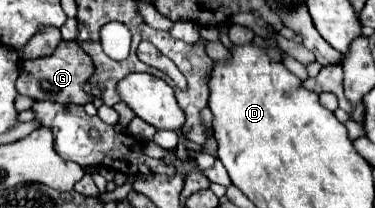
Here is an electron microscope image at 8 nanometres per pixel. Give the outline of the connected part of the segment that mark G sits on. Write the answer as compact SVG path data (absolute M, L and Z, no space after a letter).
M61 42L57 50L51 56L39 58L39 60L23 60L19 64L19 78L17 78L17 90L23 96L29 96L33 100L49 100L59 104L81 104L93 102L93 96L87 94L85 86L91 80L91 74L95 72L95 66L91 58L81 50L77 42Z

